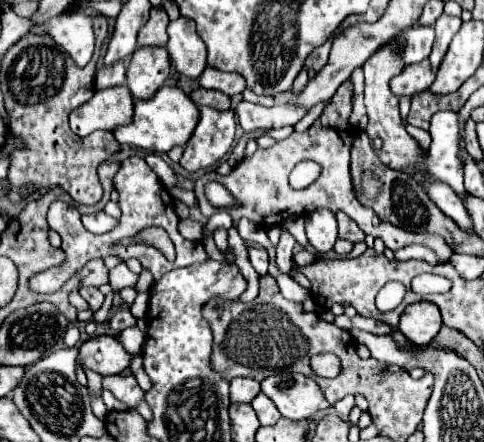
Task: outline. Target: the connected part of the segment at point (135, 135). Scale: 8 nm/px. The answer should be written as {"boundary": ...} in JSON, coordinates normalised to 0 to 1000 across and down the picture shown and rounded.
{"boundary":[[[335,195],[314,222],[277,231],[277,271],[236,290],[240,317],[314,344],[347,344],[360,330],[380,330],[409,281],[409,240],[364,195]]]}

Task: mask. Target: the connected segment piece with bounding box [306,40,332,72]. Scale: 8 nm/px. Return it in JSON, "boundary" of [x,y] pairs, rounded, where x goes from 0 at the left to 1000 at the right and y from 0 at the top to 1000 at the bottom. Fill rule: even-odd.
{"boundary":[[[678,90],[678,100],[665,100],[657,104],[636,131],[632,131],[632,154],[645,154],[645,158],[665,158],[669,145],[678,140],[678,118],[682,118],[682,104],[686,104],[686,90]]]}

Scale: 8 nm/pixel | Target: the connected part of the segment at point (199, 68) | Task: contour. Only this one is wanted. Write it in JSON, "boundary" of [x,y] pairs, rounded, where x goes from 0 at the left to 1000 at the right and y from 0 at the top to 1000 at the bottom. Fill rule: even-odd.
{"boundary":[[[384,36],[347,54],[347,100],[355,149],[393,176],[409,176],[426,154],[426,104],[405,77],[401,50]]]}

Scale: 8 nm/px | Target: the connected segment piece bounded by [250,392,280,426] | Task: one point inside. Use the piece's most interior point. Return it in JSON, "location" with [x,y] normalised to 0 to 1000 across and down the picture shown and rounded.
{"location":[552,937]}

